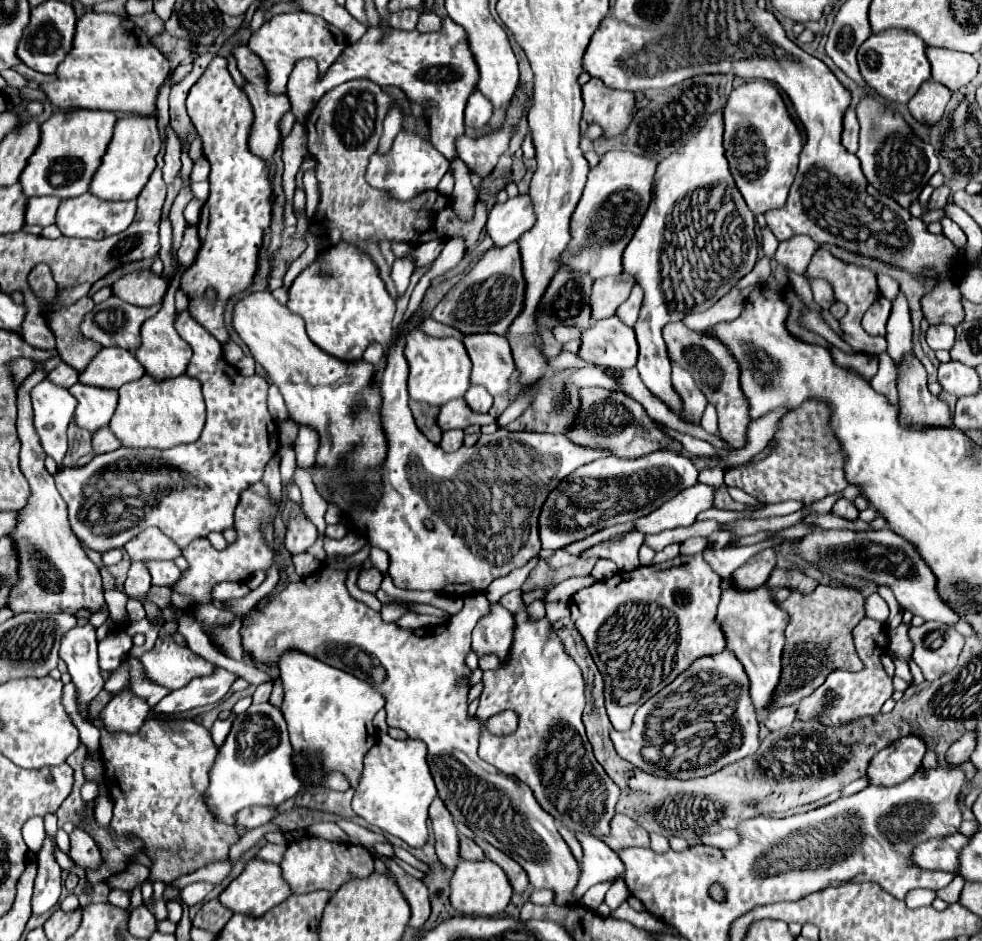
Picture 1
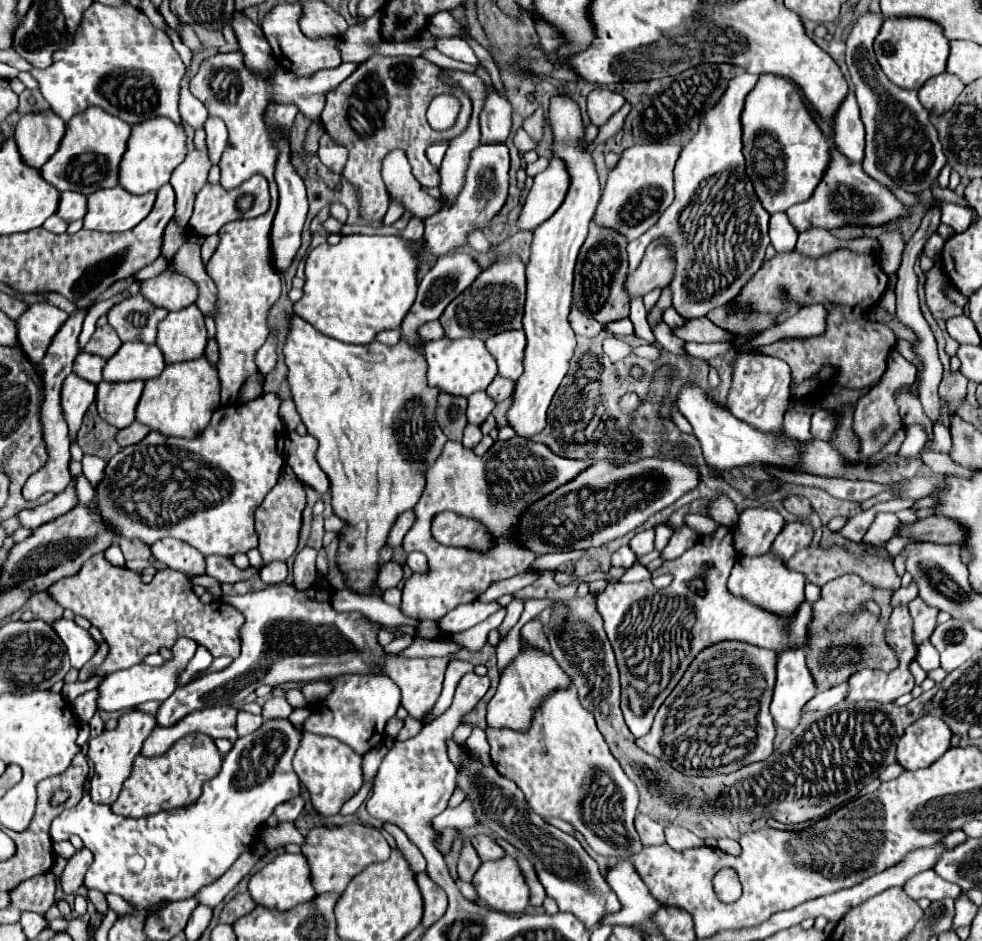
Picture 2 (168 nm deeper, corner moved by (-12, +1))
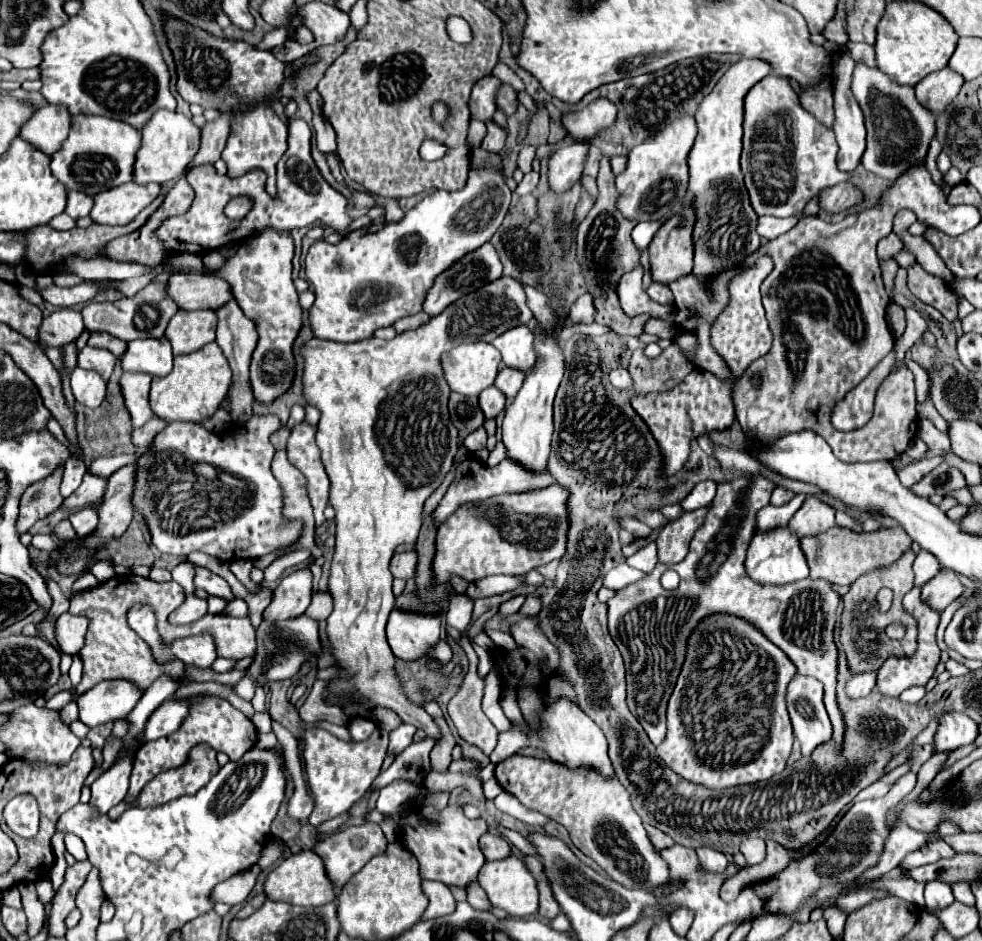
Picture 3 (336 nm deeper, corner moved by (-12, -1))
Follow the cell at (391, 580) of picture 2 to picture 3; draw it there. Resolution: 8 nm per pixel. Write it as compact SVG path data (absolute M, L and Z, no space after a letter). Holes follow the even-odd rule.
M402 552L402 554L394 554L390 560L390 572L394 578L400 580L410 580L414 576L416 570L416 552Z

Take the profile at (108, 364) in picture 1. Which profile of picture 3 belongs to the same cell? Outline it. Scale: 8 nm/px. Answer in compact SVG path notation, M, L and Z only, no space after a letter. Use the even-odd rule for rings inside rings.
M144 338L128 342L120 360L124 372L144 372L150 376L166 376L172 370L172 348L166 338Z

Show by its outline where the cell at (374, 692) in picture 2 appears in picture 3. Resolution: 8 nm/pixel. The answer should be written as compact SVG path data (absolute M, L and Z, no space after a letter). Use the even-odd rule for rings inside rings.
M352 718L348 722L348 732L352 740L368 740L368 736L372 736L374 730L376 730L376 722L368 718Z

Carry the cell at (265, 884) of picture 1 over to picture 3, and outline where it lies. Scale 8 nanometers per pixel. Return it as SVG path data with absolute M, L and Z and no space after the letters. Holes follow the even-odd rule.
M302 850L300 854L292 854L284 858L264 880L264 894L270 900L276 902L288 902L294 906L322 906L334 900L332 884L326 876L324 864L320 862L320 856L316 856L312 850Z

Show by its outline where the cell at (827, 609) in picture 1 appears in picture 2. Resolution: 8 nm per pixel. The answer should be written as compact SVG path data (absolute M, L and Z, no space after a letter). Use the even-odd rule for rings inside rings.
M854 574L840 576L822 588L822 598L814 602L814 620L810 624L810 648L806 654L808 668L816 678L818 690L832 688L846 682L854 672L864 668L878 668L890 672L898 666L896 652L886 644L884 632L892 612L890 600L894 590L882 590L866 584ZM864 602L876 602L882 610L880 620L862 608Z

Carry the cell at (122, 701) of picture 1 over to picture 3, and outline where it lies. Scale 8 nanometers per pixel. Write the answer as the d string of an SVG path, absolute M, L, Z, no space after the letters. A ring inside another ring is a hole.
M134 754L116 756L114 764L108 770L104 770L90 786L90 790L92 790L90 804L94 804L102 814L106 814L120 800L124 800L124 796L128 792L132 764L134 764Z

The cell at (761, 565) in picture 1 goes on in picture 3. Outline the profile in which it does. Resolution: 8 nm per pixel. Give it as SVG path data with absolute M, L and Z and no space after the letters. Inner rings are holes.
M808 496L802 508L792 516L788 528L798 538L804 536L818 536L834 526L834 508L820 502L814 496Z

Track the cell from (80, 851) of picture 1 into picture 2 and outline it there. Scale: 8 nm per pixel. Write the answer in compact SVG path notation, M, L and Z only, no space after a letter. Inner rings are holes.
M82 848L78 850L66 864L62 876L60 876L60 886L62 886L62 892L64 894L76 894L78 888L82 886L82 880L84 880L84 874L88 870L88 866L92 864L92 854L90 850Z

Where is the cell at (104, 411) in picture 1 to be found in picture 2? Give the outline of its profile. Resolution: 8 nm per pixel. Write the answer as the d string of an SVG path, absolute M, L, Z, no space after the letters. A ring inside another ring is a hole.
M106 382L98 384L98 414L116 428L126 428L136 420L136 406L142 396L144 382Z

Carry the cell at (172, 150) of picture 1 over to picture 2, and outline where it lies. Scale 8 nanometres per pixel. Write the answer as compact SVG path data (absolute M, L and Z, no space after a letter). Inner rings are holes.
M92 2L82 14L74 42L56 50L52 60L52 66L30 74L38 80L40 92L52 110L66 122L88 106L100 106L130 126L154 116L168 116L180 122L178 98L186 66L170 38L128 2L122 6Z

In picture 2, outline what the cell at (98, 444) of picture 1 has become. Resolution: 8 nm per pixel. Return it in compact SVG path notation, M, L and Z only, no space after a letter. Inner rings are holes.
M134 422L132 426L120 430L120 434L118 434L118 442L120 442L122 448L124 448L124 446L132 446L132 444L140 442L148 432L150 432L148 426L144 426L144 424L140 424L140 422Z

